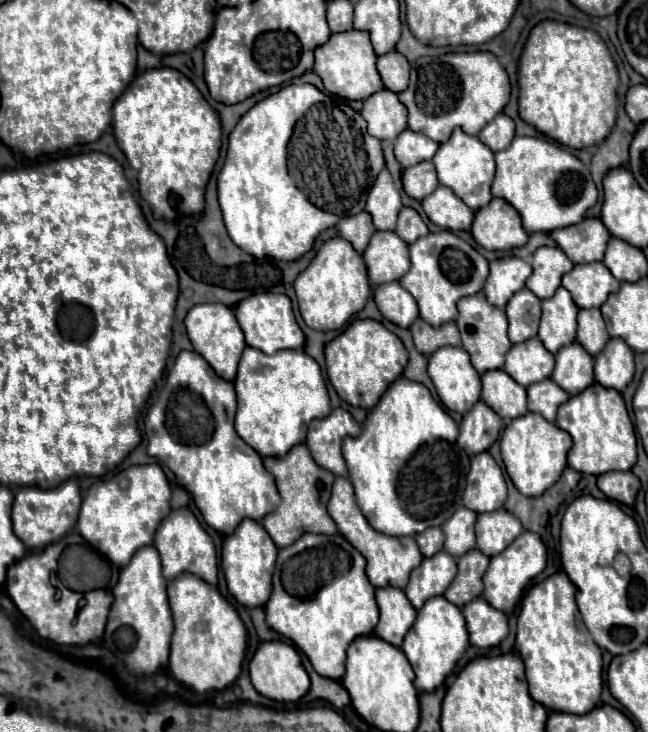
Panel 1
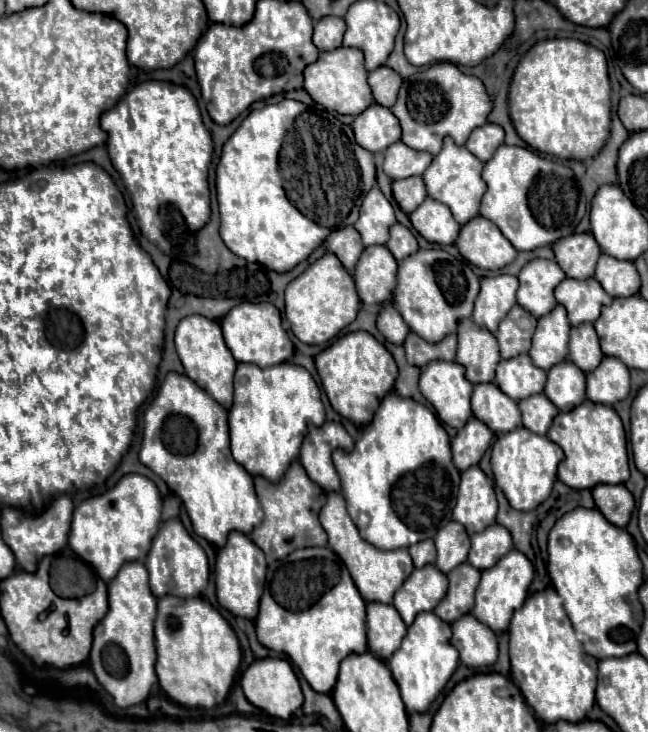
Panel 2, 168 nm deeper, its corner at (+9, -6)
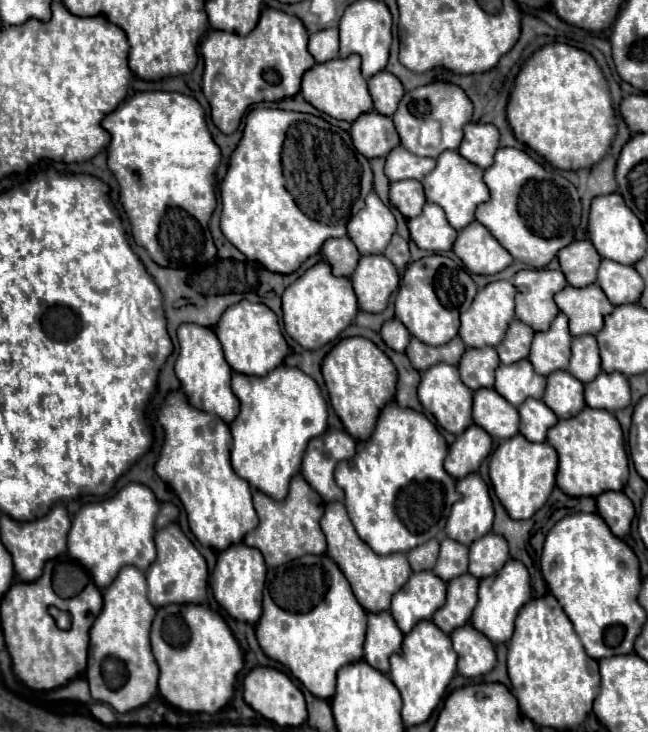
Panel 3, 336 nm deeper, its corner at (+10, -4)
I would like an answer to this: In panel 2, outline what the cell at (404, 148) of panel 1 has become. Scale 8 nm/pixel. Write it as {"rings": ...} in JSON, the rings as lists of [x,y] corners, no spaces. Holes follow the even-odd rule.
{"rings":[[[395,142],[385,150],[385,162],[383,170],[391,180],[399,178],[409,178],[409,176],[421,176],[429,162],[433,160],[431,154],[427,152],[417,152],[403,142]]]}

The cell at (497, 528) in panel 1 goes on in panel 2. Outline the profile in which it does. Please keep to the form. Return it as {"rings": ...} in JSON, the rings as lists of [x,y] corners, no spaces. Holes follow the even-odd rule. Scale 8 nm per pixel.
{"rings":[[[491,524],[483,532],[471,534],[469,564],[477,570],[487,570],[489,566],[495,566],[511,548],[513,540],[509,530],[499,524]]]}

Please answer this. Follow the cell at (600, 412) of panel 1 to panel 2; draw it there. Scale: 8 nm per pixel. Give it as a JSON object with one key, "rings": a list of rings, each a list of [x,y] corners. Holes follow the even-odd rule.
{"rings":[[[585,400],[571,412],[557,414],[547,432],[547,438],[557,442],[565,452],[565,460],[561,462],[557,476],[569,488],[591,490],[597,484],[625,484],[629,480],[625,430],[621,418],[611,406],[597,406],[595,402]]]}

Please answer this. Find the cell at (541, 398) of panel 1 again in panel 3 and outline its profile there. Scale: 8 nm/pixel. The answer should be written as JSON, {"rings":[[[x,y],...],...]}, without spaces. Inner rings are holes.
{"rings":[[[528,398],[524,404],[518,406],[520,412],[520,434],[524,434],[532,442],[544,442],[548,428],[556,424],[558,416],[536,398]]]}

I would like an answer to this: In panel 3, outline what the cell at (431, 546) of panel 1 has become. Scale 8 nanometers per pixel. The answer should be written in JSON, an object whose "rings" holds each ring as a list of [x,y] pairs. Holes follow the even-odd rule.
{"rings":[[[428,540],[416,548],[412,548],[406,556],[408,562],[412,566],[414,572],[422,572],[422,570],[432,570],[436,564],[436,552],[438,552],[438,540]]]}

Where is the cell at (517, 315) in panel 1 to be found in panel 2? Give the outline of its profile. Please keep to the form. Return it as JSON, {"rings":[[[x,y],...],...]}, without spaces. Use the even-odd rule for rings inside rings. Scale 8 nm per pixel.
{"rings":[[[519,304],[501,320],[495,334],[501,350],[501,358],[513,358],[517,354],[527,354],[531,348],[531,338],[537,326],[537,318],[523,310]]]}

